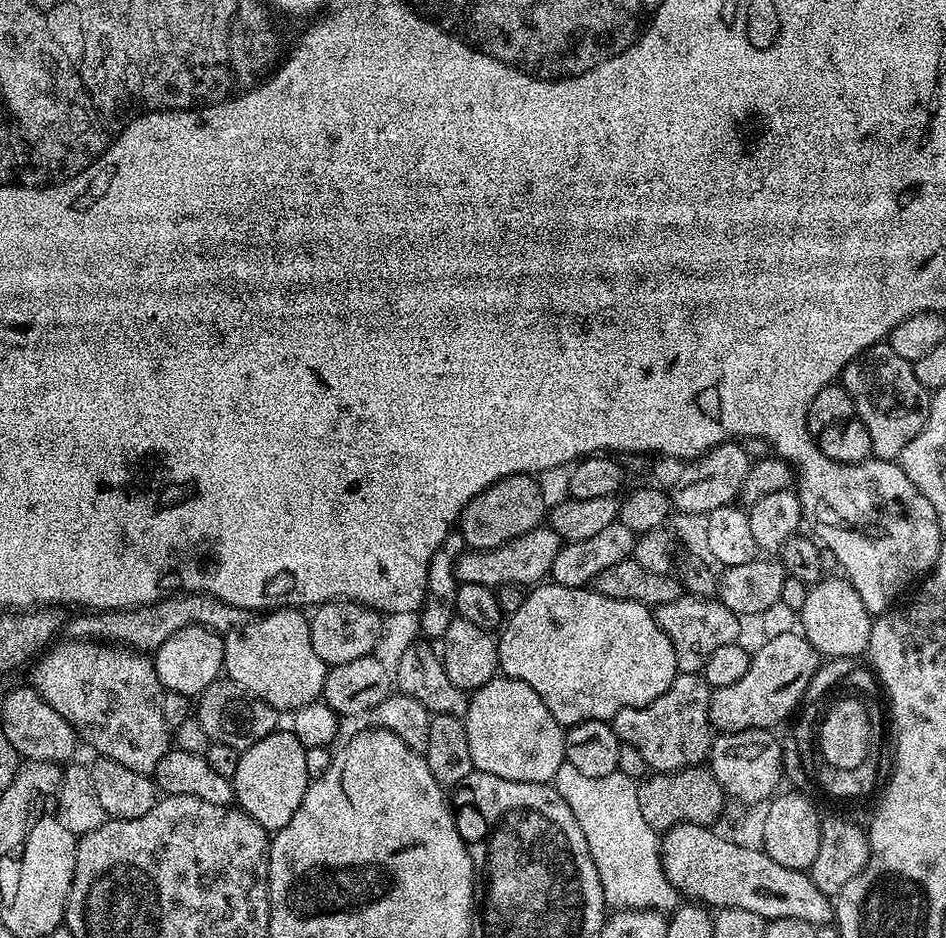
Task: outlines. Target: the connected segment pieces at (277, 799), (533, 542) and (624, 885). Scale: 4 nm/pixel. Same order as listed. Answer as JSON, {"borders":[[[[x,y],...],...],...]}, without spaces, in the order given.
{"borders":[[[[277,730],[271,732],[266,738],[254,742],[254,746],[240,752],[238,770],[234,770],[234,774],[230,778],[235,803],[246,815],[254,818],[254,822],[258,822],[263,828],[267,828],[269,833],[279,832],[282,826],[286,826],[286,822],[290,822],[290,818],[294,818],[294,810],[298,810],[298,806],[306,794],[310,781],[306,774],[306,754],[304,750],[302,742],[298,742],[298,738],[291,730],[284,730],[284,732],[283,730]]],[[[541,526],[494,550],[465,551],[456,561],[456,579],[460,584],[486,586],[493,590],[503,587],[505,584],[536,586],[551,573],[554,558],[558,558],[561,547],[560,535],[550,527]]],[[[564,763],[558,770],[554,787],[558,794],[562,794],[562,798],[566,798],[566,806],[574,810],[574,818],[578,818],[582,834],[586,834],[586,846],[590,846],[592,861],[600,875],[604,899],[613,909],[646,908],[668,914],[681,903],[680,893],[664,873],[664,864],[660,860],[661,837],[648,825],[641,793],[640,796],[636,793],[637,781],[626,778],[620,772],[606,778],[586,778],[586,774],[581,774],[579,770],[574,770],[574,766]]]]}

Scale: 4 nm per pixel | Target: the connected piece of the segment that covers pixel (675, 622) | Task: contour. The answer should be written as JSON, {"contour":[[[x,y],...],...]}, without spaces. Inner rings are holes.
{"contour":[[[682,594],[674,602],[666,602],[655,608],[654,615],[658,626],[674,646],[676,667],[680,672],[703,673],[714,650],[737,643],[739,638],[739,617],[716,598],[707,600],[701,596]]]}

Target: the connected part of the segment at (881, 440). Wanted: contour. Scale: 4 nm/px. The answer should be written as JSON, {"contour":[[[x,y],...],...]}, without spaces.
{"contour":[[[881,342],[844,367],[842,383],[854,398],[856,416],[870,430],[872,454],[877,460],[899,461],[902,450],[918,438],[928,421],[930,392],[920,385],[912,365],[913,361],[894,354],[891,343]]]}

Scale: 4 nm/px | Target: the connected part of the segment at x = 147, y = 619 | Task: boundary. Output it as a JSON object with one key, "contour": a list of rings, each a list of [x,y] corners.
{"contour":[[[200,592],[170,596],[167,600],[147,604],[144,608],[120,608],[117,612],[77,616],[80,616],[77,620],[69,619],[66,624],[66,632],[71,639],[123,646],[145,654],[155,653],[156,649],[162,646],[162,642],[166,642],[166,638],[178,634],[178,630],[195,624],[199,628],[223,634],[229,632],[231,628],[246,626],[254,618],[253,613],[247,608],[232,608],[218,598]]]}

